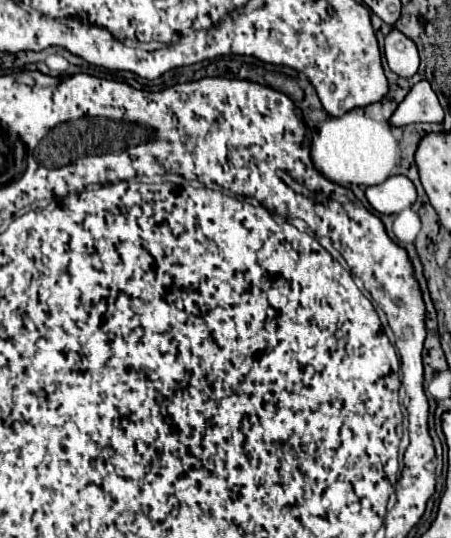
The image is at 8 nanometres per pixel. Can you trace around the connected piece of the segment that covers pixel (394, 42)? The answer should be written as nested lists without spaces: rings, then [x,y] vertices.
[[[393,30],[385,38],[385,58],[389,68],[403,78],[411,78],[419,68],[417,46],[399,30]]]

